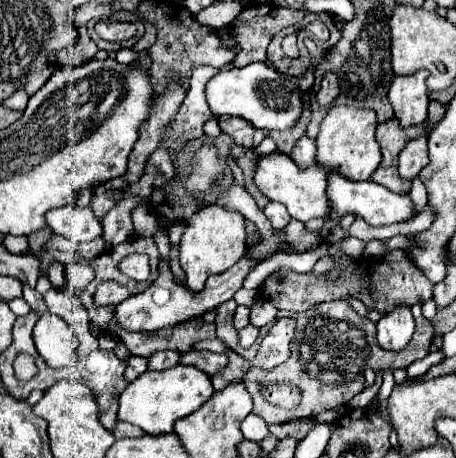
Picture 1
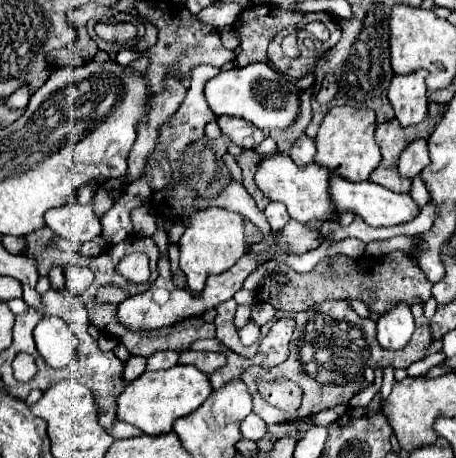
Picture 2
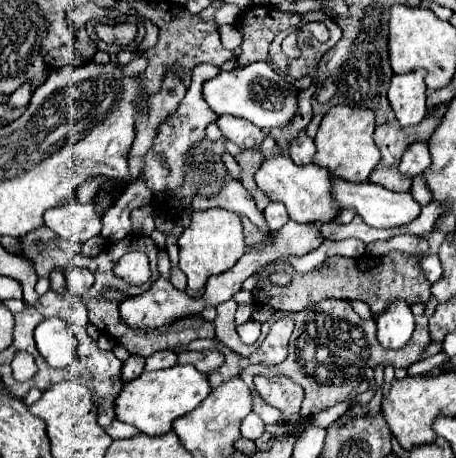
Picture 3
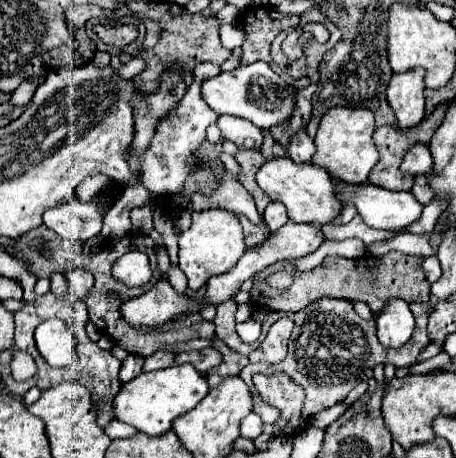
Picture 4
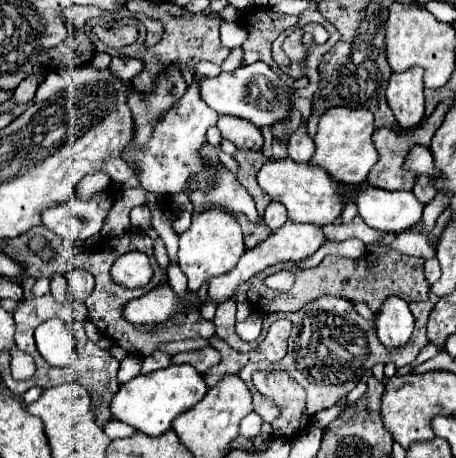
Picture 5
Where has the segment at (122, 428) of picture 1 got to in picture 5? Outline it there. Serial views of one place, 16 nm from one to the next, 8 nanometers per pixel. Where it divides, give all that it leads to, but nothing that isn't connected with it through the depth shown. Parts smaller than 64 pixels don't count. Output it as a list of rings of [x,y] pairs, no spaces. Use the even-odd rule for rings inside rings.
[[[112,420],[110,424],[104,426],[104,432],[114,440],[114,438],[128,438],[128,436],[132,436],[136,430],[134,430],[132,426],[120,422],[120,420]]]

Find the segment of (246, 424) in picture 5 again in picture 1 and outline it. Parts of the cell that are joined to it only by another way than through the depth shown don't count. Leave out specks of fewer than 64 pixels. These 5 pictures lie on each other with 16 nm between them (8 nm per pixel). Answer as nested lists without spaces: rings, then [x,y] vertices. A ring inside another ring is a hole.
[[[250,414],[250,416],[246,416],[244,422],[242,422],[242,434],[244,434],[246,440],[262,442],[262,440],[270,434],[270,430],[268,430],[268,424],[266,424],[260,416]]]

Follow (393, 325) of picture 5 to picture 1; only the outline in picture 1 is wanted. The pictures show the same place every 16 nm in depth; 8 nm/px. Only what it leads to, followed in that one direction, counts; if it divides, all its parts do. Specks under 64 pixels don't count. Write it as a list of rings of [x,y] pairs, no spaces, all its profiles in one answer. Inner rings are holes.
[[[402,306],[382,316],[378,322],[378,344],[388,352],[400,352],[408,346],[414,334],[414,318],[412,312]]]

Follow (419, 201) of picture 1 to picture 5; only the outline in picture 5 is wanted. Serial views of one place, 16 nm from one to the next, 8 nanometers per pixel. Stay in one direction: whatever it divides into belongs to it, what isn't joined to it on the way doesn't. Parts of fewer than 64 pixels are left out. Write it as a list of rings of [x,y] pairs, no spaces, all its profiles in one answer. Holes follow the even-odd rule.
[[[418,176],[412,192],[418,196],[418,200],[420,200],[422,204],[428,204],[428,202],[436,196],[436,190],[432,188],[432,184],[430,184],[430,178],[428,178],[428,176]]]

